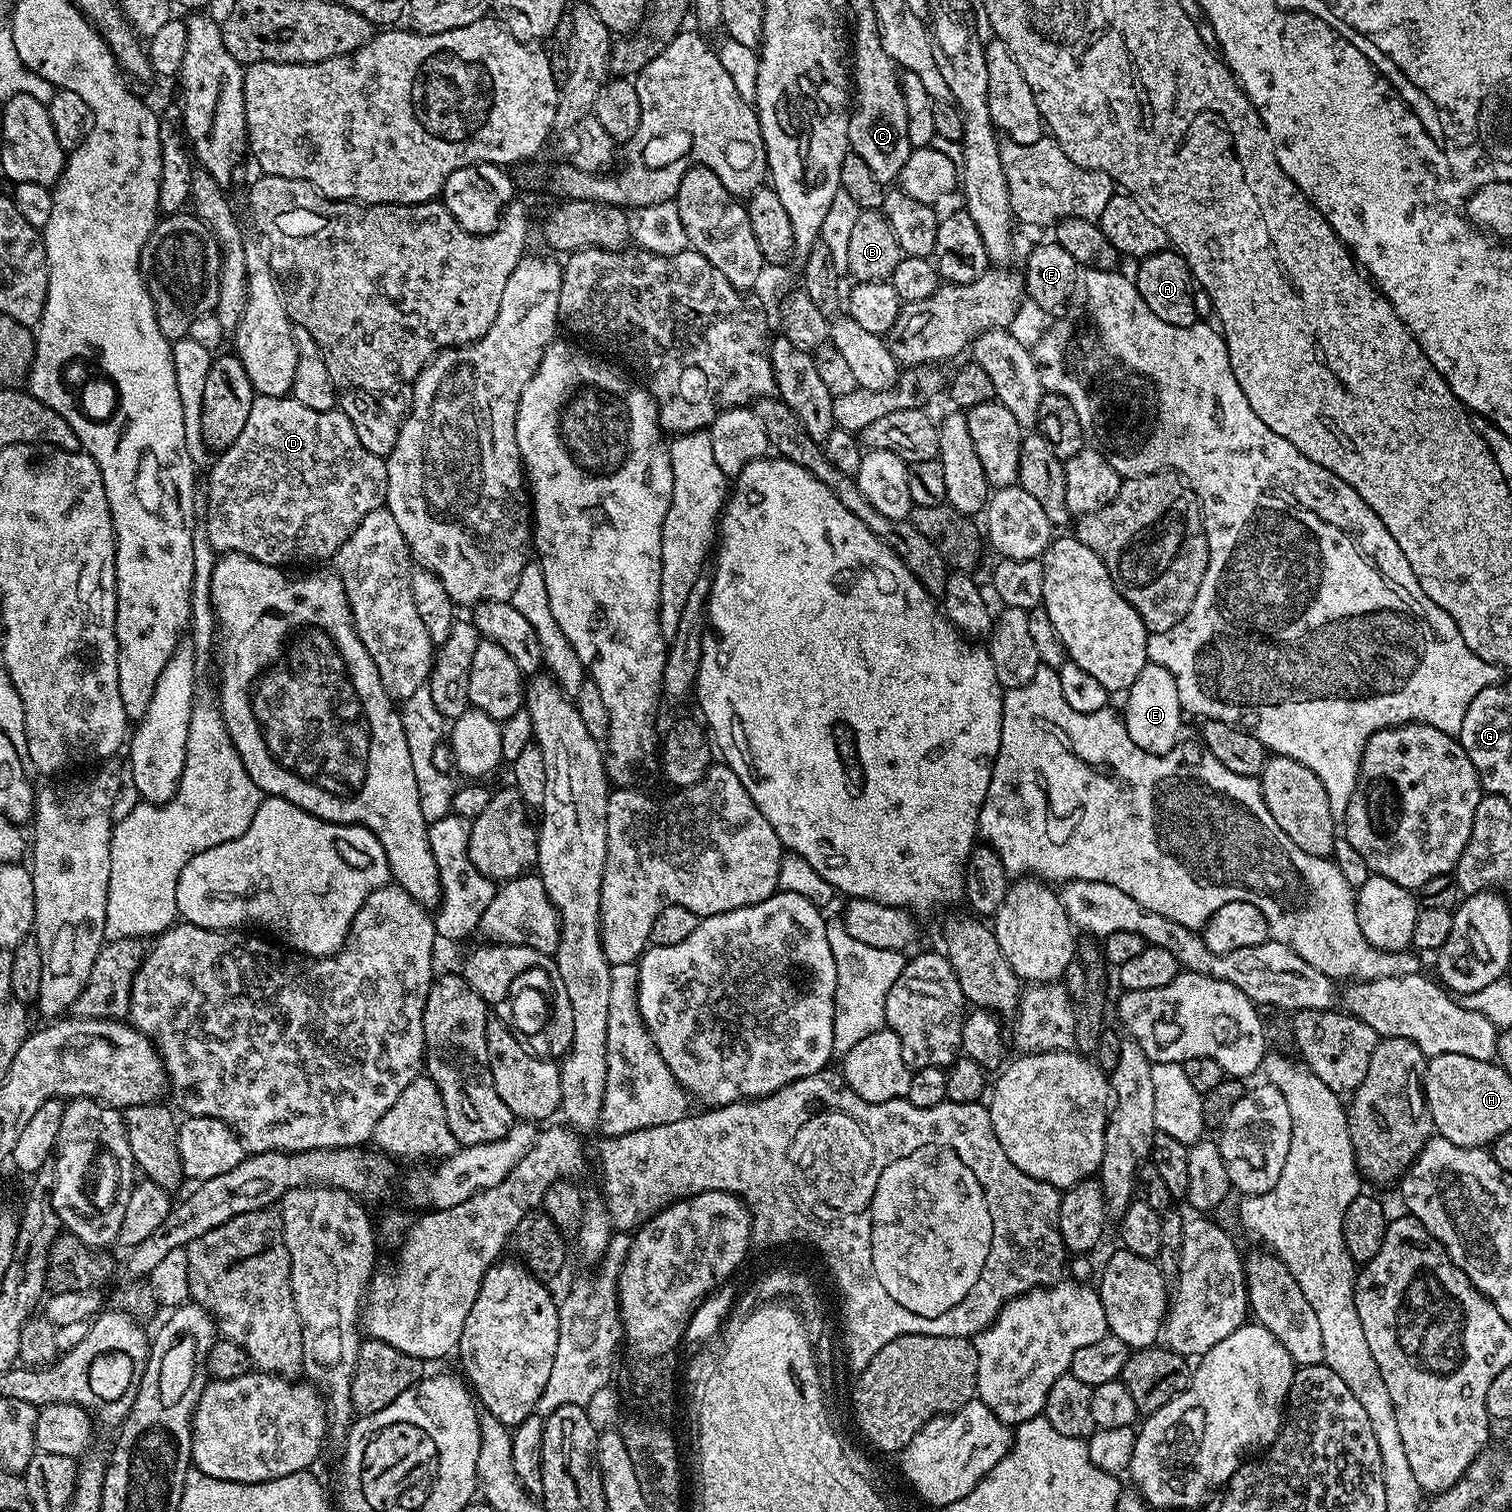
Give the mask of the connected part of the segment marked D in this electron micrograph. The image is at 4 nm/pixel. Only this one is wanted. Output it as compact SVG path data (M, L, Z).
M257 395L256 401L250 406L250 418L246 418L246 426L242 426L242 434L234 438L230 447L215 457L216 465L208 476L208 517L203 517L202 532L208 535L208 544L217 548L217 553L237 552L243 556L262 562L263 564L296 564L299 560L320 560L323 556L335 557L336 552L346 542L348 535L353 532L375 508L385 503L388 490L388 466L383 456L370 454L362 442L358 442L358 434L354 434L354 426L350 426L350 418L339 410L319 412L310 410L310 406L302 406L302 402L282 396Z

